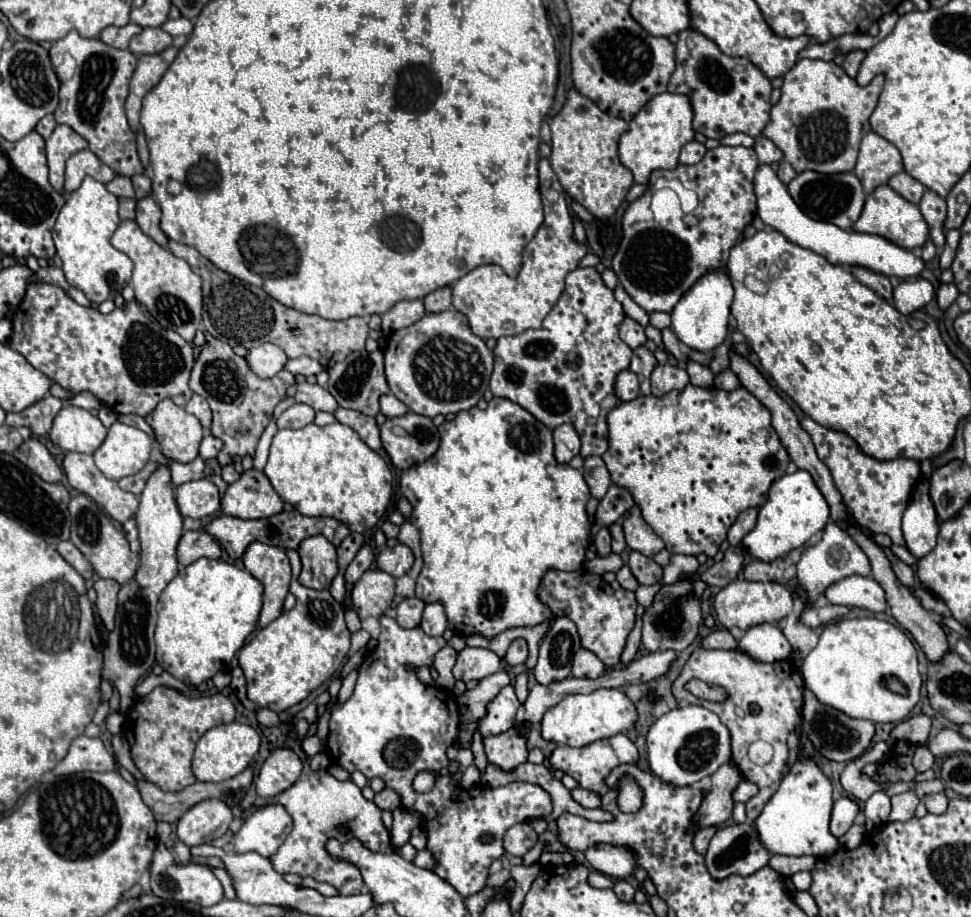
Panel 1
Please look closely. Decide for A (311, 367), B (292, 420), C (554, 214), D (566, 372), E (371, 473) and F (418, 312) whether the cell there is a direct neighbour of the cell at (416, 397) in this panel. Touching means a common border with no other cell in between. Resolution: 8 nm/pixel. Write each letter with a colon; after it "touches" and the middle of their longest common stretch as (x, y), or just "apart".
A: apart
B: apart
C: touches (468, 323)
D: touches (492, 370)
E: apart
F: touches (406, 327)

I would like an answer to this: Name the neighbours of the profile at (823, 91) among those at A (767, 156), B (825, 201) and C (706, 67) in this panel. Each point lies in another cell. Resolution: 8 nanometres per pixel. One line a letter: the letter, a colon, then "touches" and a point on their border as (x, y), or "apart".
A: touches (774, 145)
B: touches (823, 173)
C: touches (769, 120)

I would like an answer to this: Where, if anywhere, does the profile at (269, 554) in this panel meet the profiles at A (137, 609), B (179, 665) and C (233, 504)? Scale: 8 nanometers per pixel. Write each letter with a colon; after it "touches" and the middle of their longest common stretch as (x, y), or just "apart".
A: apart
B: touches (261, 597)
C: apart

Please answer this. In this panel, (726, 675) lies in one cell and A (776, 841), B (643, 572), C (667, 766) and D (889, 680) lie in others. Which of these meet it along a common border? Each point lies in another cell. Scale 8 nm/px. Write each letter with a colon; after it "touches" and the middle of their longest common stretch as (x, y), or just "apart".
A: touches (772, 795)
B: apart
C: touches (720, 721)
D: touches (802, 677)

